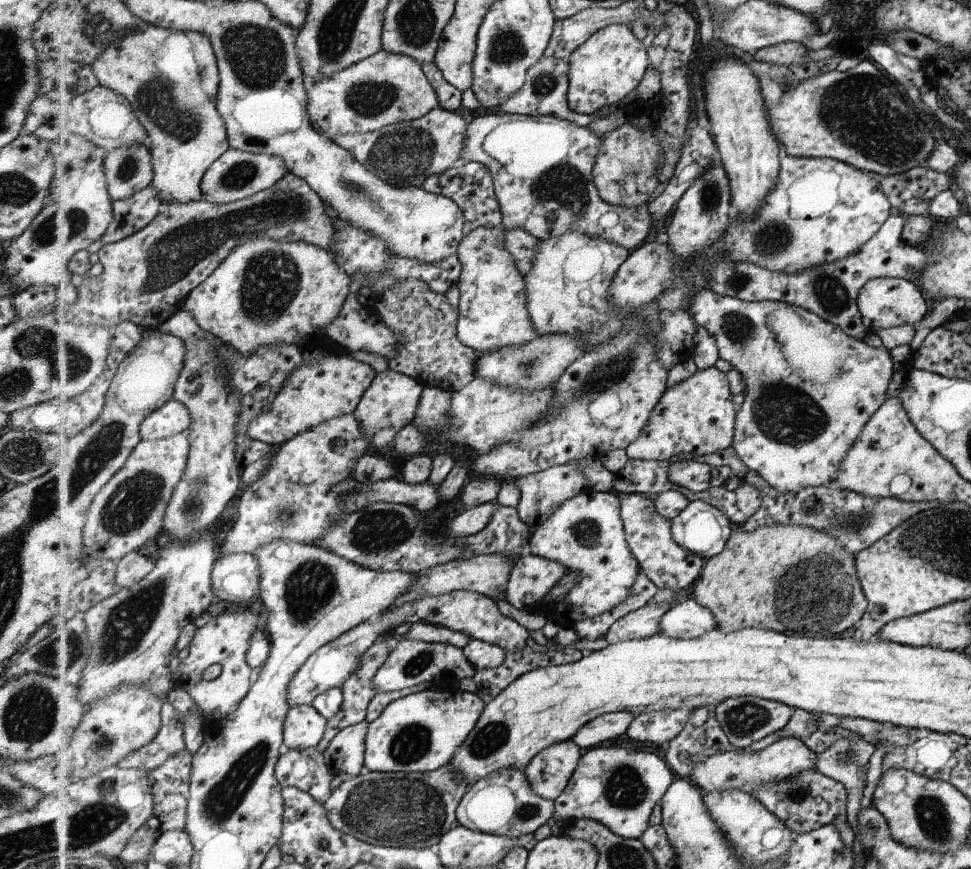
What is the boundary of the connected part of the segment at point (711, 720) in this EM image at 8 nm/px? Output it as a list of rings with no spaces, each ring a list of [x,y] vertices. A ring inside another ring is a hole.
[[[705,705],[691,711],[693,718],[688,720],[689,726],[685,726],[683,732],[679,733],[671,742],[665,752],[665,757],[672,770],[679,778],[689,778],[694,766],[707,760],[710,756],[737,749],[729,740],[727,733],[723,730],[719,719],[716,717],[716,705]]]

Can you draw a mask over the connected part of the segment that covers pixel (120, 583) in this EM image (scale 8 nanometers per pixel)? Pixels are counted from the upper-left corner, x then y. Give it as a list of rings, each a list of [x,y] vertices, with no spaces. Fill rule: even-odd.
[[[133,551],[117,563],[116,584],[119,589],[124,589],[140,583],[148,574],[151,574],[155,568],[156,560]]]

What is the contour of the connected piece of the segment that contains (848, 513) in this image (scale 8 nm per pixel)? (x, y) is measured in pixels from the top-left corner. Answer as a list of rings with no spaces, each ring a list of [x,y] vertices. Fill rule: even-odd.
[[[748,470],[745,481],[756,486],[763,497],[762,507],[755,512],[755,514],[744,524],[744,528],[753,532],[761,527],[768,527],[773,525],[801,525],[804,527],[813,527],[818,531],[825,532],[829,536],[837,539],[838,542],[845,547],[845,550],[851,554],[860,553],[862,550],[873,546],[880,538],[887,536],[892,530],[895,530],[903,521],[907,521],[909,517],[916,516],[921,511],[933,509],[935,507],[941,508],[947,502],[939,501],[902,501],[900,498],[883,497],[878,498],[868,497],[864,494],[856,493],[852,490],[843,490],[839,486],[820,486],[807,487],[801,492],[781,494],[775,490],[758,472]]]

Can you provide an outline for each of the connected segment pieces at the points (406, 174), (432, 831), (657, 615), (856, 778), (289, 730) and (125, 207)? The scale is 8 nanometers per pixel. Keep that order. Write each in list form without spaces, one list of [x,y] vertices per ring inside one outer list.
[[[438,106],[417,120],[403,121],[368,133],[342,134],[335,142],[353,153],[373,174],[394,185],[419,188],[433,175],[462,164],[468,124],[455,111]]]
[[[451,764],[426,773],[369,771],[342,783],[324,805],[336,829],[369,844],[433,848],[458,824],[456,810],[470,784]]]
[[[681,590],[682,594],[676,597],[673,603],[666,605],[647,605],[639,610],[630,612],[627,616],[620,618],[615,622],[613,628],[609,630],[609,642],[612,644],[633,640],[633,638],[649,638],[660,633],[661,621],[664,618],[664,614],[675,604],[675,602],[681,602],[691,596],[691,590]]]
[[[865,738],[859,739],[858,741],[845,739],[833,743],[826,751],[818,755],[816,770],[835,780],[841,781],[843,786],[847,787],[848,821],[854,832],[858,829],[858,816],[862,811],[861,798],[863,798],[863,790],[865,790],[865,774],[863,768],[867,768],[867,762],[871,760],[871,756],[875,752],[875,747],[875,744],[865,740]]]
[[[312,704],[293,706],[284,725],[285,749],[315,749],[328,729],[328,719]]]
[[[149,185],[126,199],[114,201],[114,219],[102,238],[104,244],[119,242],[146,227],[161,212],[165,202]]]

